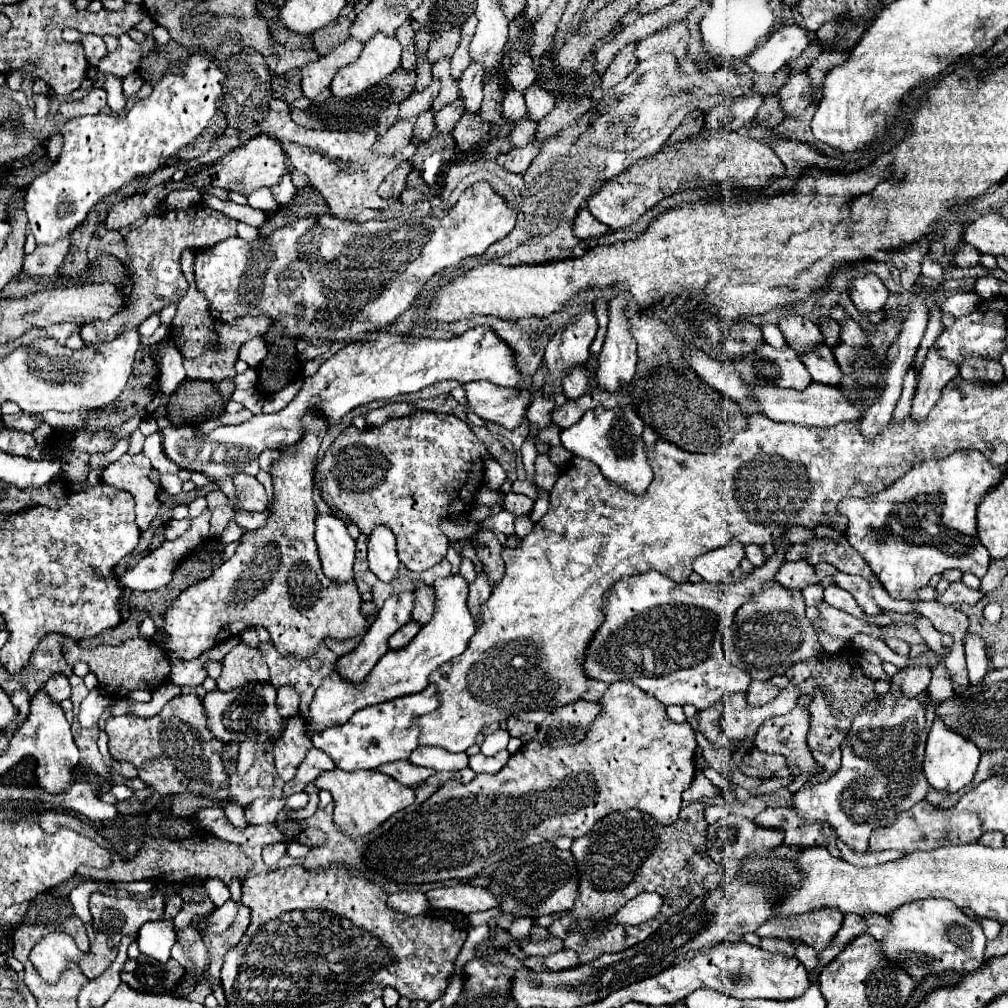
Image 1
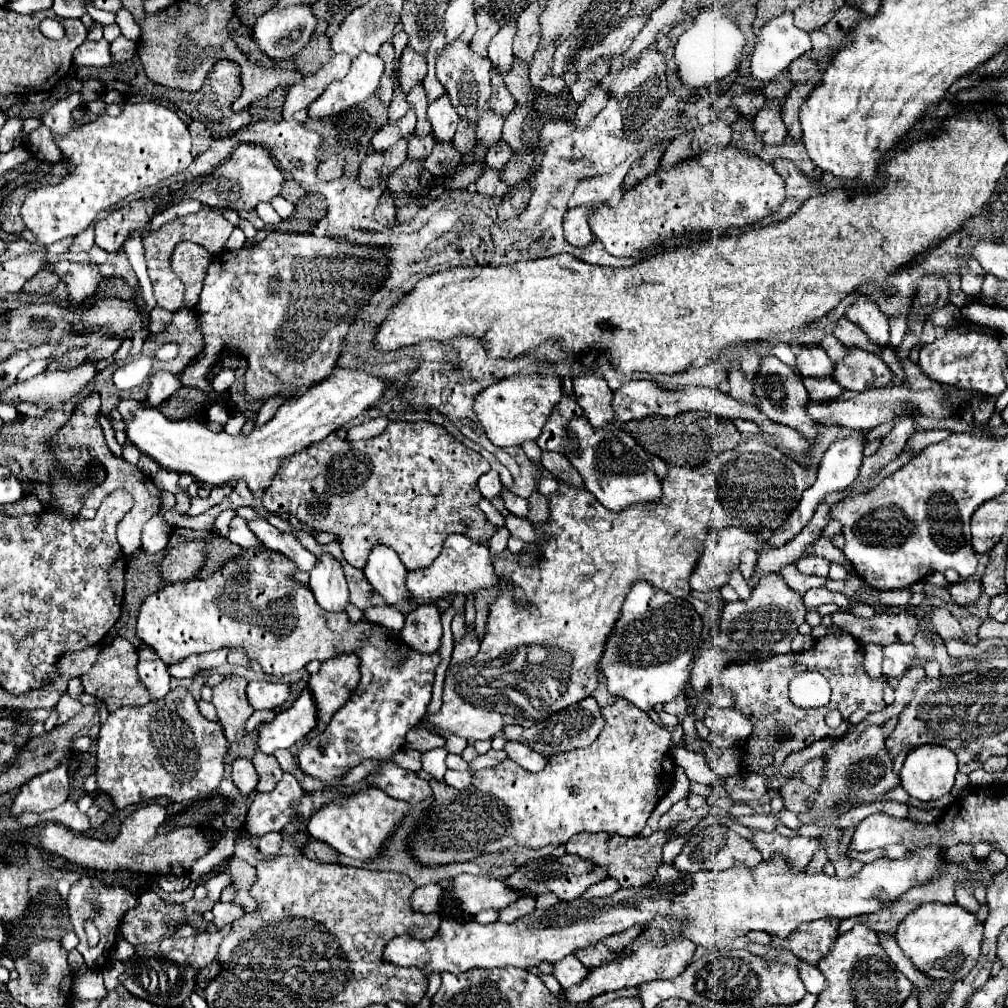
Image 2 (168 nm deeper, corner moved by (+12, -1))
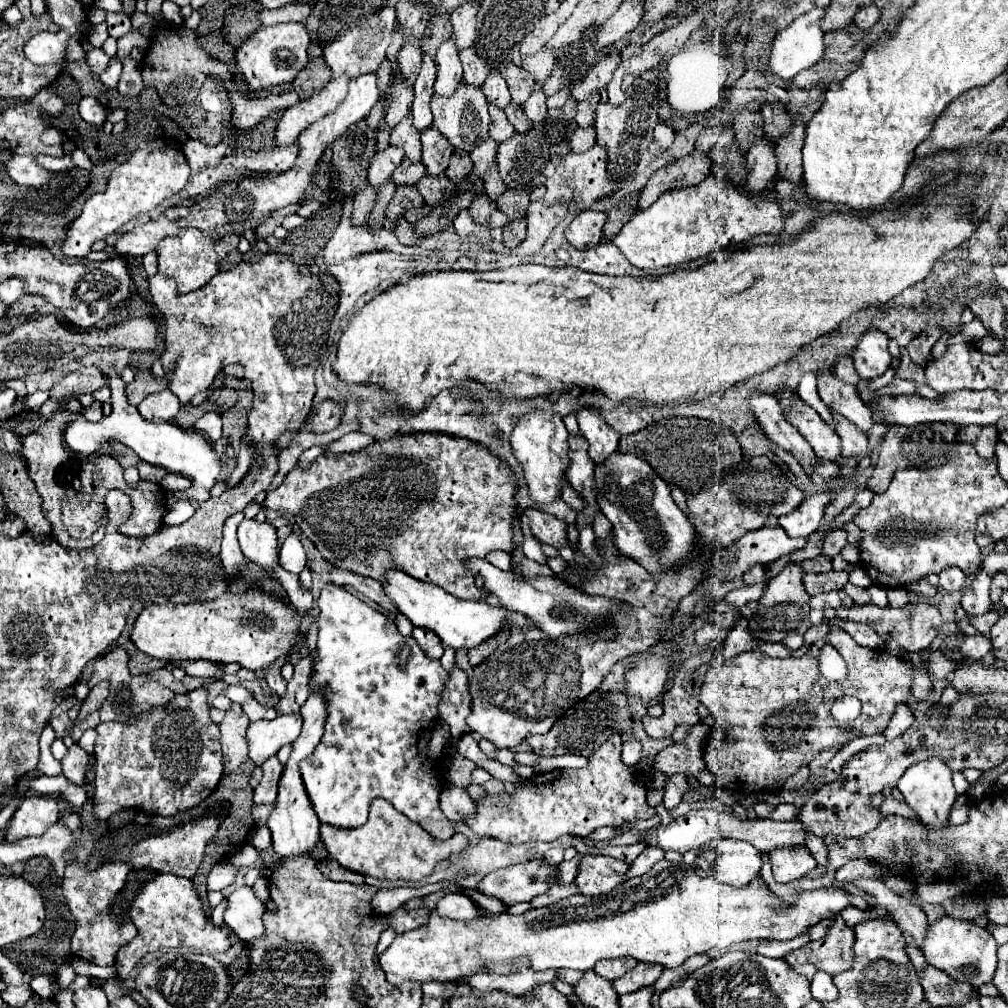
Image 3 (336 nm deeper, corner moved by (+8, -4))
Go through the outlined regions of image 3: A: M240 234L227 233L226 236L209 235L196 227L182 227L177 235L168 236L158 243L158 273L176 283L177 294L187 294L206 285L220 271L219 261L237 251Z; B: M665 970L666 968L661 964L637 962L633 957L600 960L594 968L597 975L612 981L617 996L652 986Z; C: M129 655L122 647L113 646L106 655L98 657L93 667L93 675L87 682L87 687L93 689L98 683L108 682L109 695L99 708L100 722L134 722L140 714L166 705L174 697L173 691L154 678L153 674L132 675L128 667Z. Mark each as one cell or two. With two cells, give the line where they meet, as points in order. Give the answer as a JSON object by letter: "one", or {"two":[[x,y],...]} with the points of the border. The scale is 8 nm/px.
{"A":"one","B":{"two":[[637,962],[629,971],[612,982]]},"C":"one"}

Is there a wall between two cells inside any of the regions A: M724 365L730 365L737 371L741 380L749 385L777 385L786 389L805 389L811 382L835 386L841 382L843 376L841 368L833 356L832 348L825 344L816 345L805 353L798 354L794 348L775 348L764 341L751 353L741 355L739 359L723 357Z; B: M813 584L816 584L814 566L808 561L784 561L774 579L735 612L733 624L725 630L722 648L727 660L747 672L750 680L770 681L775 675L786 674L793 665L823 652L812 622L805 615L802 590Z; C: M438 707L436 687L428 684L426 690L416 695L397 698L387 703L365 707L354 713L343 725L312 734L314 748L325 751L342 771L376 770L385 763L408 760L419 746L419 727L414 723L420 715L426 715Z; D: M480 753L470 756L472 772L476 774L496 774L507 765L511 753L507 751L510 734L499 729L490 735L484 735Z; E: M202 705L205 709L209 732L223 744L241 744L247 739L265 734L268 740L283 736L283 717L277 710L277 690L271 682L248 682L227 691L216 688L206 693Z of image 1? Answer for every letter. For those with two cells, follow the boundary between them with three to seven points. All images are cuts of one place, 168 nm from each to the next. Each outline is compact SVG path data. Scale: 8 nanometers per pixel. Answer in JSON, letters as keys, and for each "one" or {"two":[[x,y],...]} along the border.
{"A":{"two":[[799,354],[798,356],[810,374],[812,381]]},"B":{"two":[[772,581],[785,588],[801,590]]},"C":"one","D":{"two":[[506,748],[503,748],[493,756],[480,753]]},"E":"one"}

